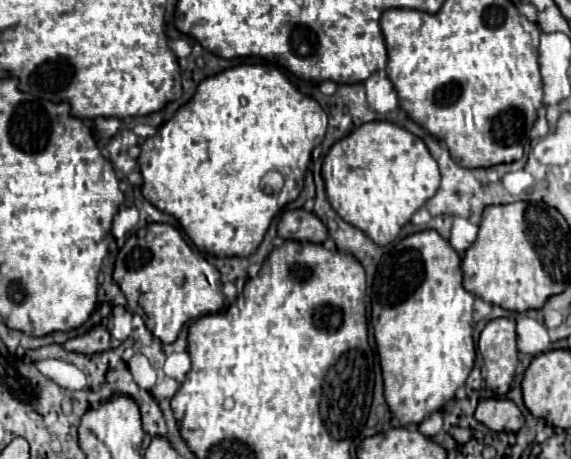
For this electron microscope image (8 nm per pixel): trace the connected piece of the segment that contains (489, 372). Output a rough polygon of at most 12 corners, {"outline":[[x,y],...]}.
{"outline":[[516,322],[480,332],[486,386],[504,396],[518,364]]}

